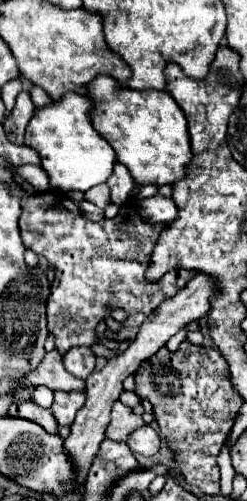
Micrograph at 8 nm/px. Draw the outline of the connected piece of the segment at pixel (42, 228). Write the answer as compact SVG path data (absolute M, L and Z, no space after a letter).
M39 192L33 196L25 196L23 202L23 214L19 218L19 226L21 226L21 234L23 234L23 244L25 248L33 250L37 256L47 258L53 266L55 266L55 280L51 284L51 294L49 294L49 302L47 302L47 322L49 322L49 330L55 334L55 348L65 354L71 346L83 346L83 344L93 344L93 336L95 336L95 326L97 322L103 318L103 310L105 306L109 308L121 308L127 312L127 320L121 322L121 330L113 332L113 340L121 342L121 340L131 340L135 338L137 328L141 326L141 322L169 296L175 296L181 288L185 288L185 284L197 274L195 270L171 270L167 272L161 280L157 282L149 282L145 278L145 272L149 268L150 255L153 251L157 239L140 241L135 231L130 229L133 235L131 242L109 242L109 234L111 238L115 236L115 240L119 238L129 238L129 232L113 228L107 230L103 228L103 222L91 222L85 216L81 216L81 210L77 208L77 204L63 196L63 192Z

